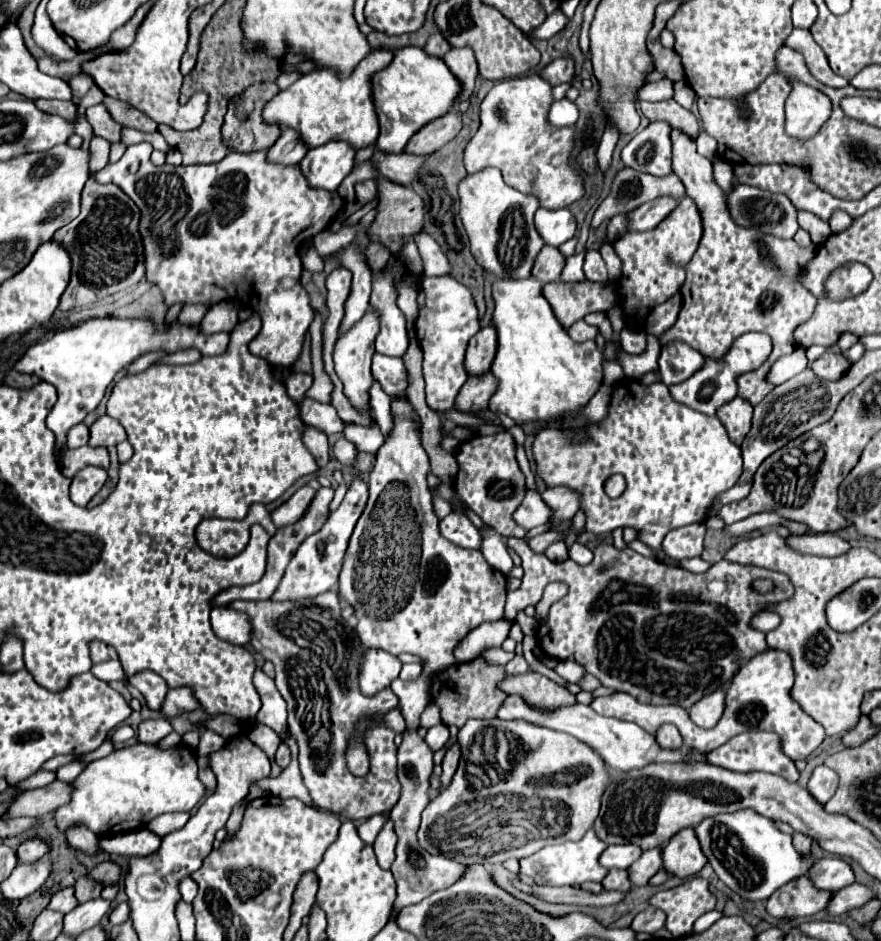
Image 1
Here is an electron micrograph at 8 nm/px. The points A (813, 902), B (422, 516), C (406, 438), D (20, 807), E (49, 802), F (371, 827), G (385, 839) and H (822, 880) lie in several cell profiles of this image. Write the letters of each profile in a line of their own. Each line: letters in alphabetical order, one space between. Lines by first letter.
A
B C
D E
F
G
H

